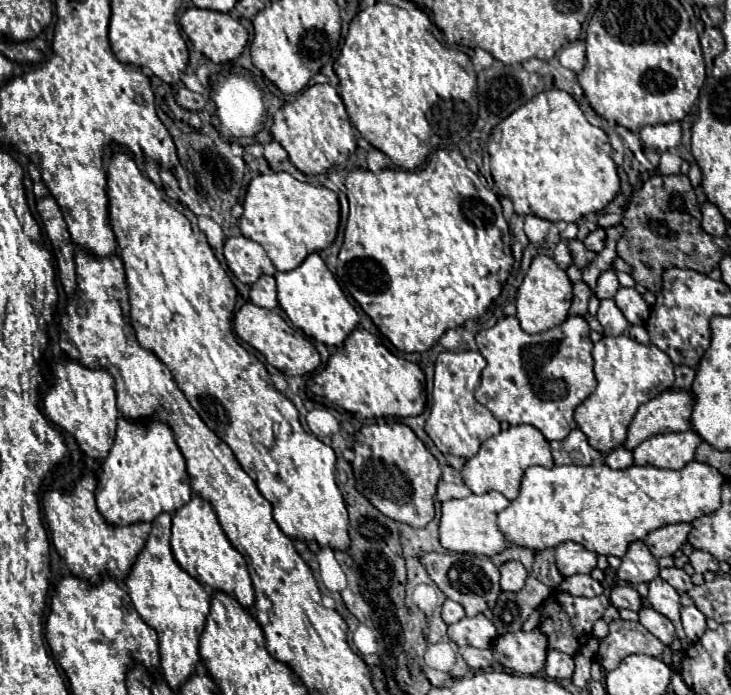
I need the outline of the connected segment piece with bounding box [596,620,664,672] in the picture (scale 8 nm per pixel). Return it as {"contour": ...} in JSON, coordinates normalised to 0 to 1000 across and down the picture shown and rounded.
{"contour":[[[840,892],[834,895],[834,909],[821,921],[821,935],[815,941],[818,953],[829,967],[840,964],[862,941],[884,941],[900,947],[908,935],[908,927],[897,921],[876,895]]]}

